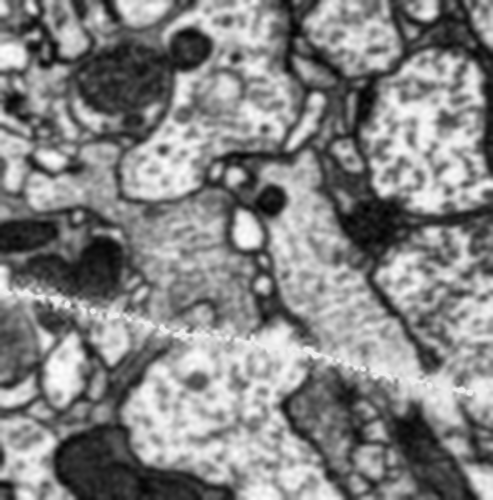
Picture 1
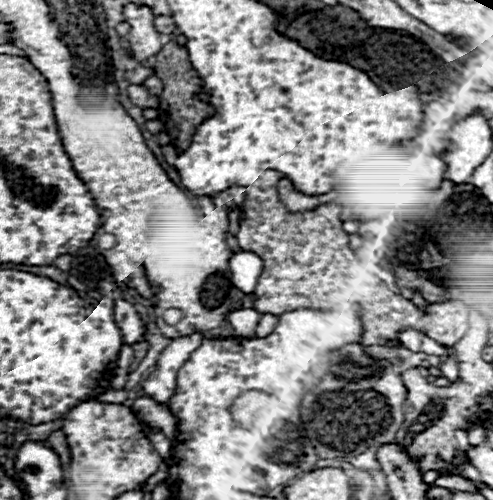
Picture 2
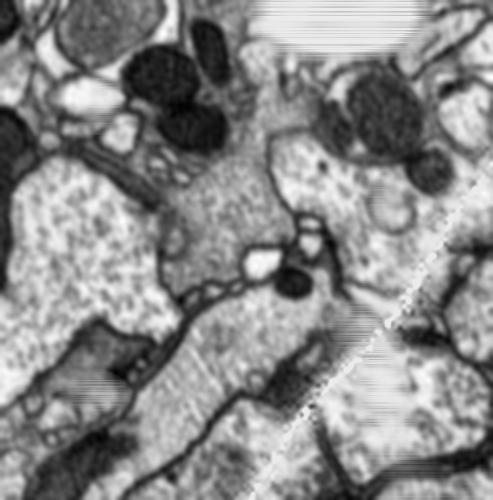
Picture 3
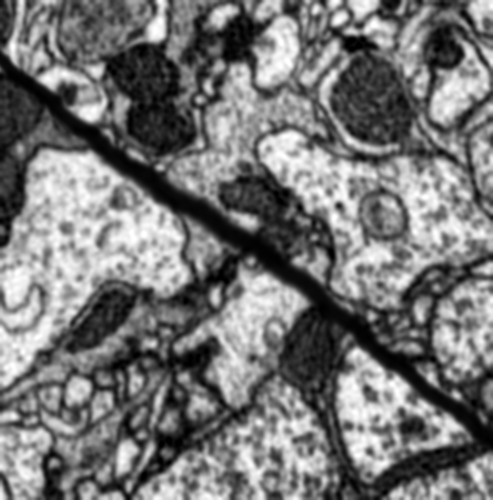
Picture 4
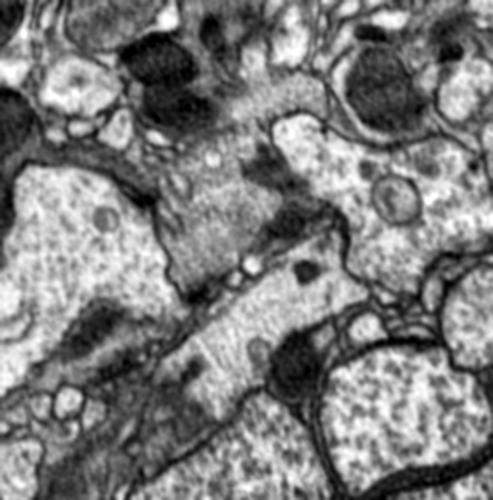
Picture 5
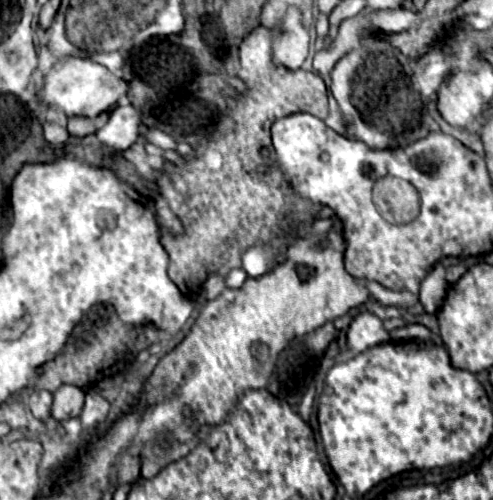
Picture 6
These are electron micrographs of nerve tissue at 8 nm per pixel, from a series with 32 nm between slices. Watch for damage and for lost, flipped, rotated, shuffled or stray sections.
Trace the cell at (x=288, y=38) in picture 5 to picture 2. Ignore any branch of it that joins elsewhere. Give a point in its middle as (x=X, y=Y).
(x=428, y=346)

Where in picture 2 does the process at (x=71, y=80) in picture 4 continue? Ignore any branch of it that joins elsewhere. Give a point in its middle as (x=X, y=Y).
(x=469, y=143)

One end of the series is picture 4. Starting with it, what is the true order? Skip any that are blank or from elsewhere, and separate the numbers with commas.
4, 5, 6, 1, 3, 2

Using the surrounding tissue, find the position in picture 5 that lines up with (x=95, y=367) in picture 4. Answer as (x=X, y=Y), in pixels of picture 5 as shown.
(x=85, y=379)

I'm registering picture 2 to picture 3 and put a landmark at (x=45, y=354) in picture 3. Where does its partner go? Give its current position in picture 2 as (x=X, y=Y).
(x=204, y=51)

